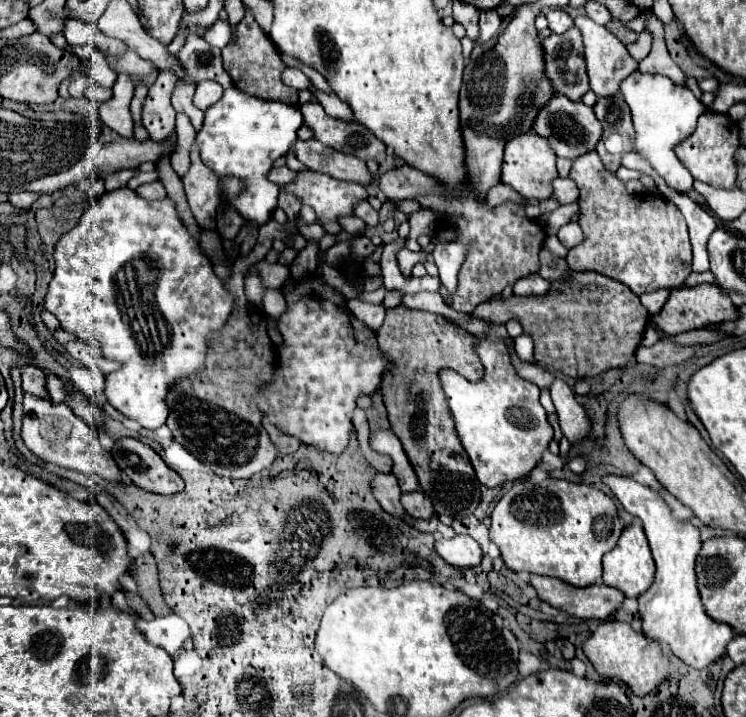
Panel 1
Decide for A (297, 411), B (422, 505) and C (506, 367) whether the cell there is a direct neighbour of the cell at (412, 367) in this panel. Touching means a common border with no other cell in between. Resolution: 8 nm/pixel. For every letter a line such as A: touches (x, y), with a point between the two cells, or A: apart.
A: touches (384, 357)
B: touches (431, 501)
C: touches (454, 420)

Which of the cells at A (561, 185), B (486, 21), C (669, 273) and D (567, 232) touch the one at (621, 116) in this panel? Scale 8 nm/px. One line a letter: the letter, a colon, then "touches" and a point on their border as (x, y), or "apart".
A: apart
B: apart
C: touches (603, 163)
D: apart

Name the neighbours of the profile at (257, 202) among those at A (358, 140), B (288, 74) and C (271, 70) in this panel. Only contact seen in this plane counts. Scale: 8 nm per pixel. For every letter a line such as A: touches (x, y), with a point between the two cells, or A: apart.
A: touches (301, 114)
B: apart
C: touches (264, 98)

